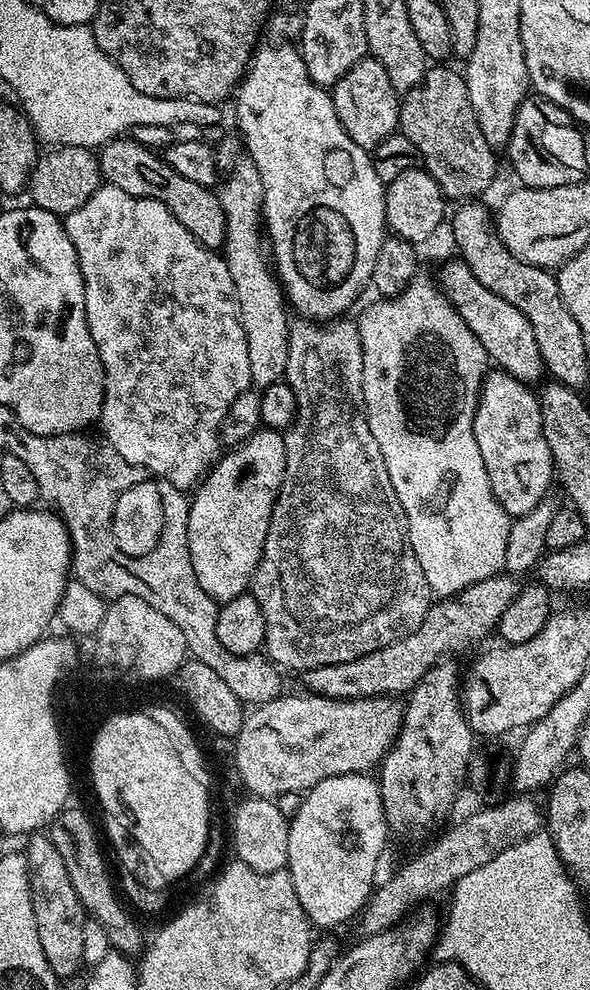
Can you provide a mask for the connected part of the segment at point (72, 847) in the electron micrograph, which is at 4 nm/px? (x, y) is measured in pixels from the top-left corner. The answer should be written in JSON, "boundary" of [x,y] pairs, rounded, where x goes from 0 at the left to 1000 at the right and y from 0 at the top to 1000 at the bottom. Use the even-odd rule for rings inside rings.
{"boundary":[[[110,815],[88,829],[85,833],[88,854],[98,859],[98,863],[105,863],[112,883],[119,883],[119,892],[132,902],[144,922],[176,936],[195,961],[207,962],[219,968],[229,967],[229,962],[236,963],[246,957],[247,945],[244,949],[236,935],[217,926],[219,918],[203,917],[207,909],[200,904],[198,894],[195,892],[190,894],[190,889],[183,886],[183,877],[176,874],[176,861],[169,858],[169,848],[163,845],[163,836],[156,833],[154,826],[139,817],[122,815]]]}

